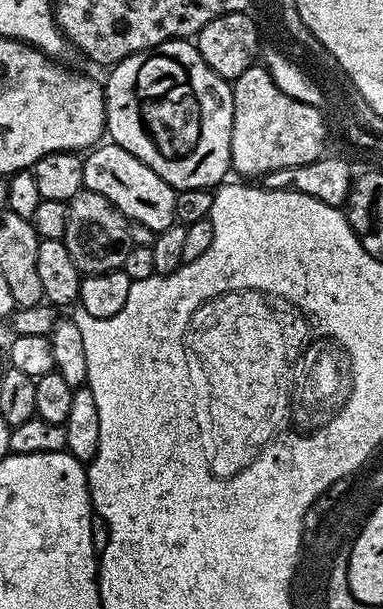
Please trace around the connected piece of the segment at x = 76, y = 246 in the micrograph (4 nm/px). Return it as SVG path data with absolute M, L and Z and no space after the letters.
M83 187L68 202L68 226L66 227L66 249L72 254L79 273L95 276L105 272L119 271L128 258L132 247L130 238L131 221L120 209L112 206L104 194L96 194Z

